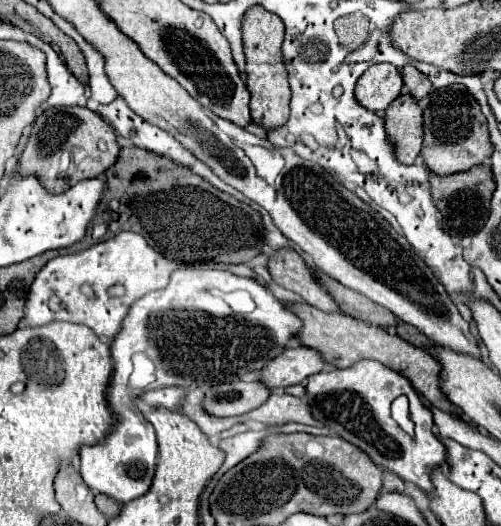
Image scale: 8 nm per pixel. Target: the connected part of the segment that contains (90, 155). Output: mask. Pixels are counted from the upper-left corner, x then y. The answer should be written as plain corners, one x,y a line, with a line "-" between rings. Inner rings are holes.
53,106
37,116
25,150
19,156
17,172
21,176
37,176
45,190
49,190
51,194
59,194
79,180
103,174
111,164
115,164
117,156
119,144
115,140
115,130
99,114
81,106
-
63,150
71,154
71,166
67,172
59,172
59,156

